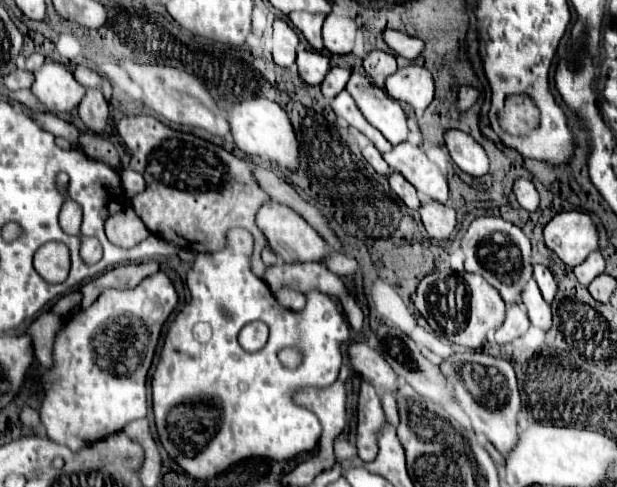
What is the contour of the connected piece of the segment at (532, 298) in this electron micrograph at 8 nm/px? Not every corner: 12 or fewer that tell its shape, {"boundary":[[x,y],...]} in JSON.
{"boundary":[[535,283],[521,297],[531,325],[551,329],[551,305]]}

